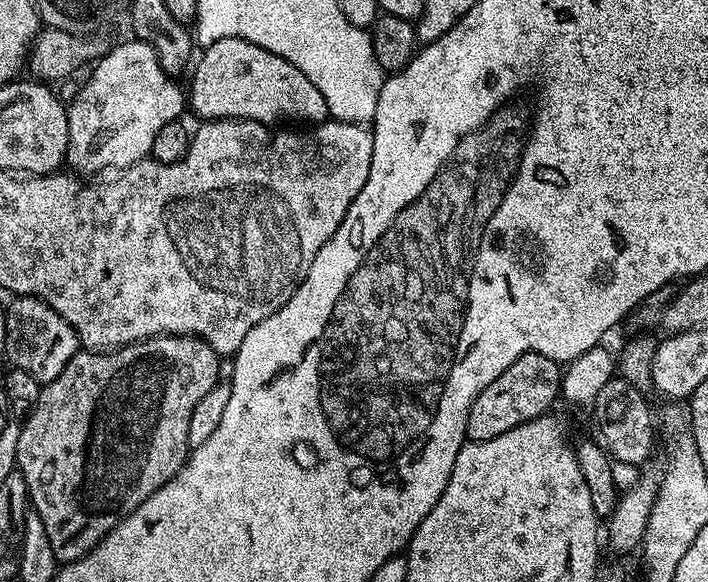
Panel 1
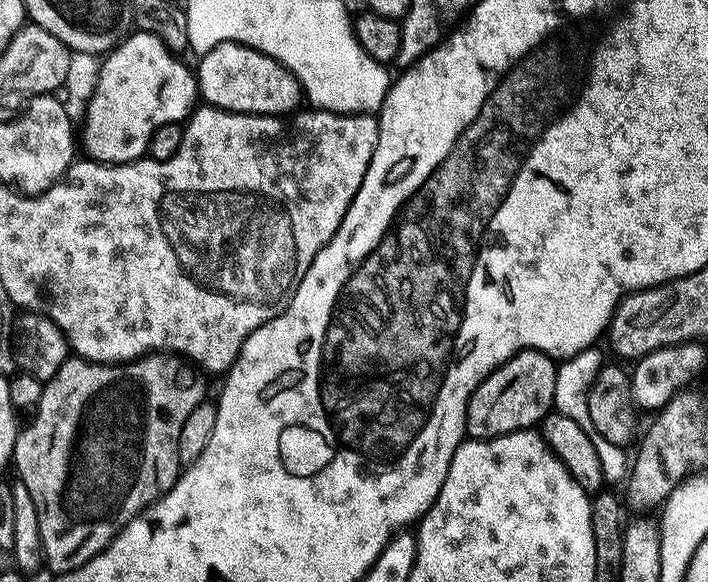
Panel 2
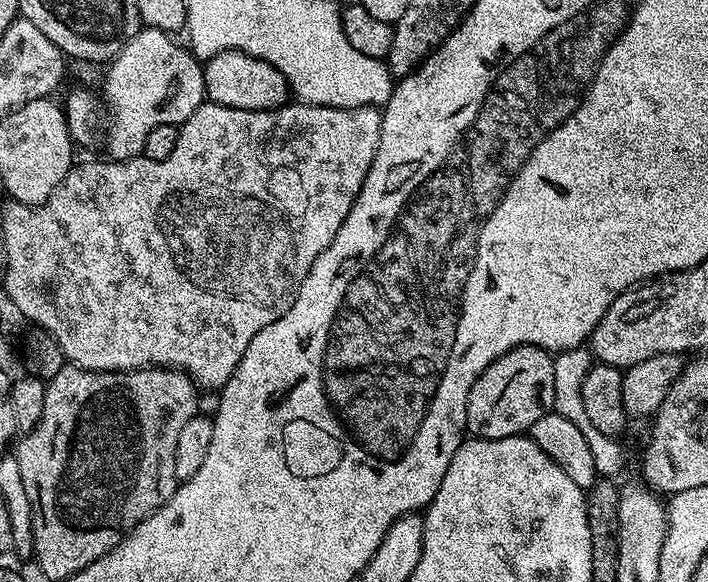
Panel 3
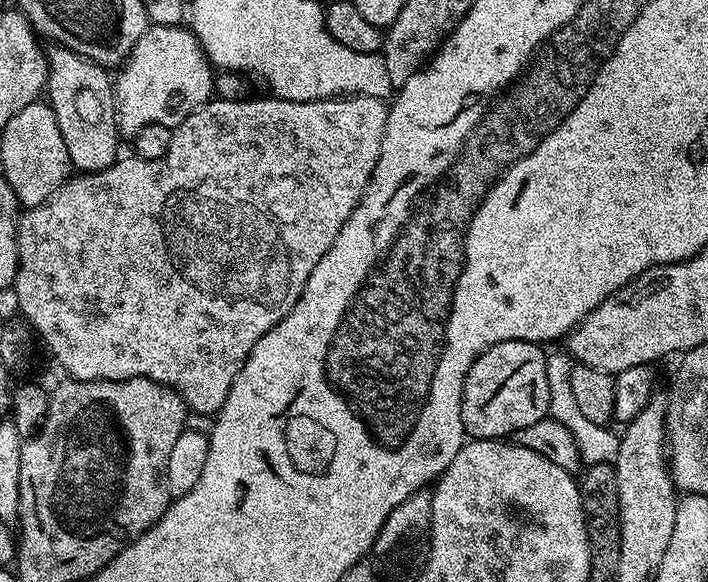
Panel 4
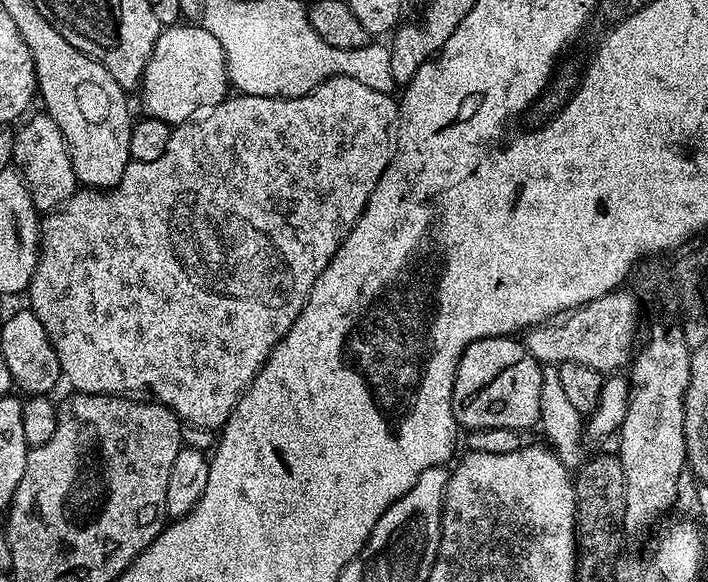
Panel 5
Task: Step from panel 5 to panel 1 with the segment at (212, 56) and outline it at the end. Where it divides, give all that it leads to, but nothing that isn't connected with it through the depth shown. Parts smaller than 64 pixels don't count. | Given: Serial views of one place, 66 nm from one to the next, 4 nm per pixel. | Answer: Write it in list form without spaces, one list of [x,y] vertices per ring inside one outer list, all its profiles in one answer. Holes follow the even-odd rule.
[[[128,38],[125,44],[109,47],[105,56],[100,57],[91,65],[90,71],[92,73],[88,76],[88,81],[80,88],[80,93],[73,98],[72,104],[67,105],[68,110],[68,154],[66,157],[67,167],[77,168],[72,169],[77,173],[80,172],[100,172],[103,168],[116,168],[112,170],[123,170],[129,168],[131,164],[137,164],[140,160],[145,159],[151,153],[154,146],[154,138],[158,135],[158,130],[162,130],[162,126],[166,126],[166,122],[171,120],[181,119],[183,108],[186,108],[186,92],[176,85],[177,81],[168,75],[168,71],[158,62],[158,54],[154,54],[154,50],[145,40],[138,40],[135,38]]]

